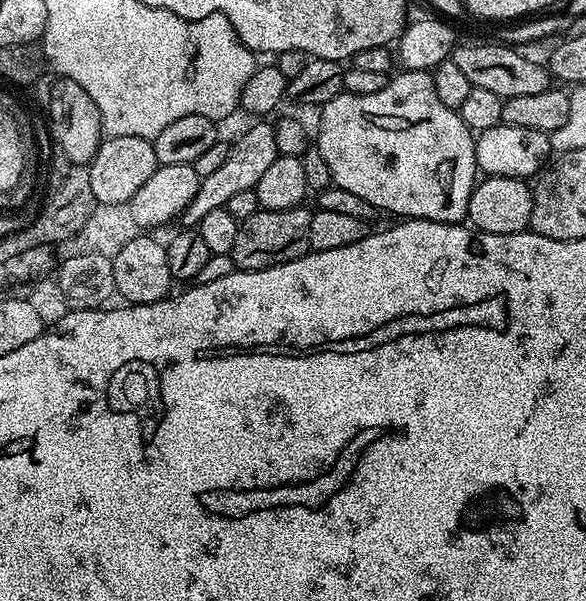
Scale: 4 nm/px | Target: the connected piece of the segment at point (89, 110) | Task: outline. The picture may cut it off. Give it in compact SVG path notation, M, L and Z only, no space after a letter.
M47 72L35 83L33 93L39 97L39 106L47 117L47 130L51 133L56 148L71 161L71 164L90 163L105 135L101 124L101 112L97 112L97 104L93 104L89 92L85 92L85 88L81 88L81 84L76 84L74 80Z

